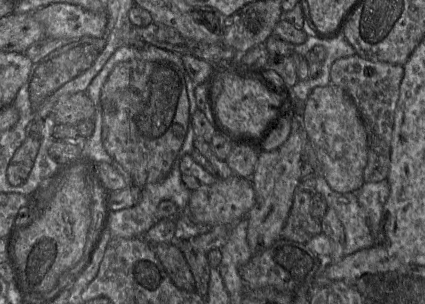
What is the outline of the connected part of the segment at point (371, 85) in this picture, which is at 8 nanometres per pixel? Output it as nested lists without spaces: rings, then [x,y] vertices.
[[[357,53],[349,57],[339,58],[332,64],[331,83],[343,89],[351,97],[367,132],[368,161],[363,172],[363,179],[366,183],[387,180],[395,110],[403,76],[403,65],[370,61]]]

